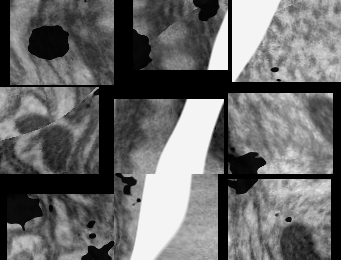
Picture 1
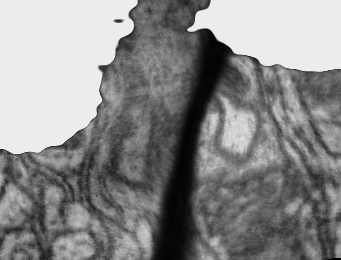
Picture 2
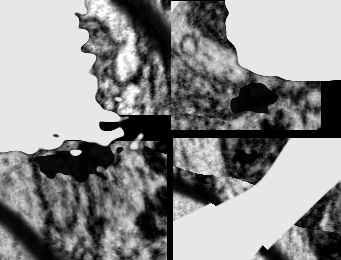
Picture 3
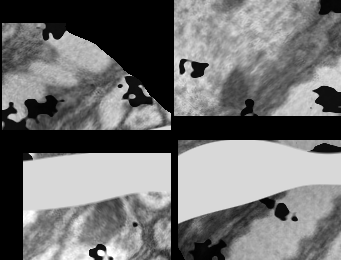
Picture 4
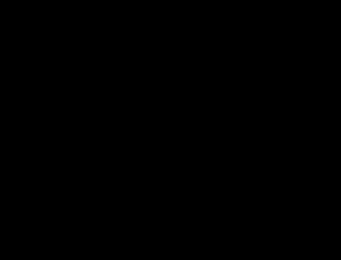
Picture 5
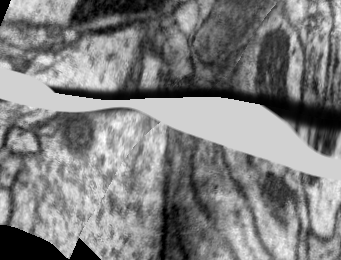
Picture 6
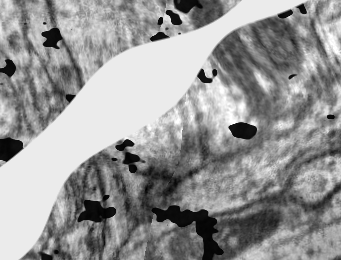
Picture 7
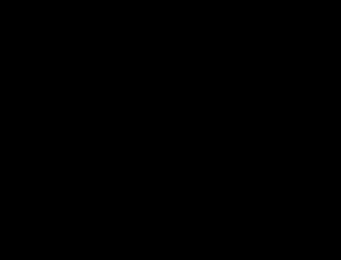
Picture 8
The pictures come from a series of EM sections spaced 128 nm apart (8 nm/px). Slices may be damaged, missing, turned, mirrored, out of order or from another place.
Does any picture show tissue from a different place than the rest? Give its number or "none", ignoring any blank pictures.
3

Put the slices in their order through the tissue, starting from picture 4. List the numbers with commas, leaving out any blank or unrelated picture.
4, 1, 2, 6, 7

